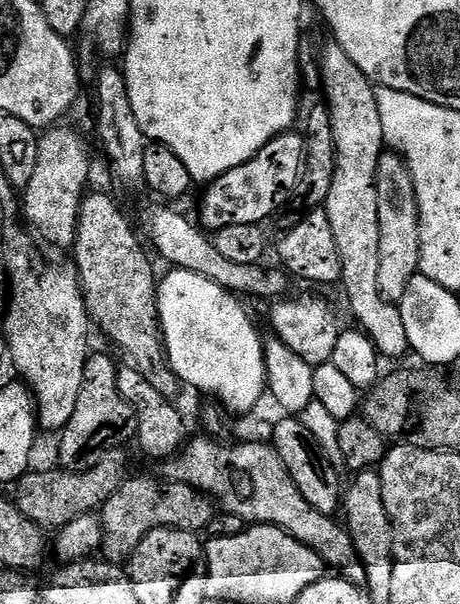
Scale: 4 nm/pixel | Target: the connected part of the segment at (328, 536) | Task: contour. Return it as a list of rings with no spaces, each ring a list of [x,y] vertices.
[[[213,436],[189,438],[188,444],[177,455],[165,462],[169,480],[182,481],[201,493],[210,494],[221,508],[232,515],[240,515],[250,525],[275,525],[300,543],[314,549],[331,570],[341,571],[346,580],[359,587],[365,586],[366,571],[354,549],[345,524],[334,522],[333,516],[316,511],[296,487],[288,467],[273,447],[266,443],[247,440],[247,445],[221,445]]]

